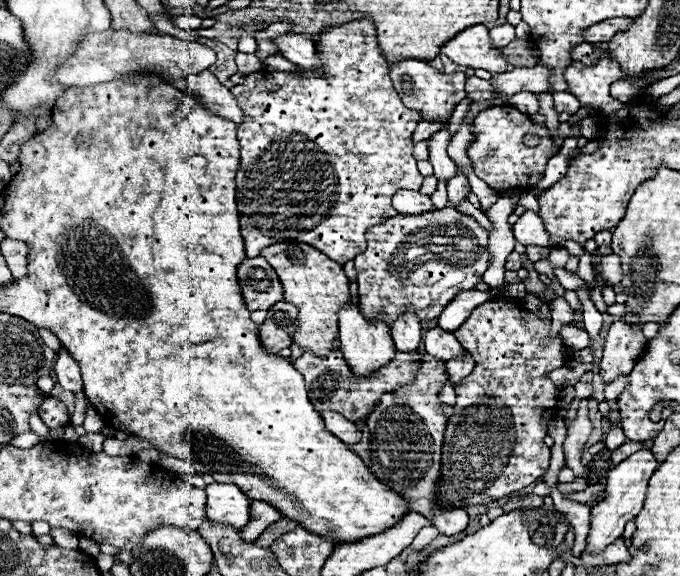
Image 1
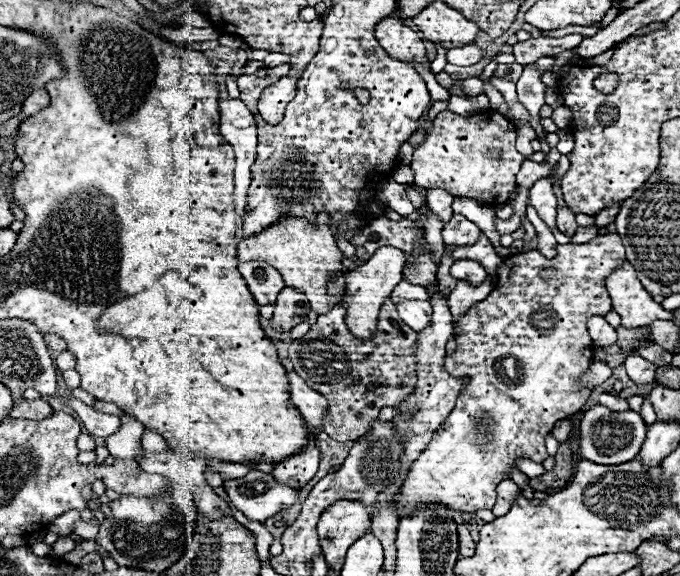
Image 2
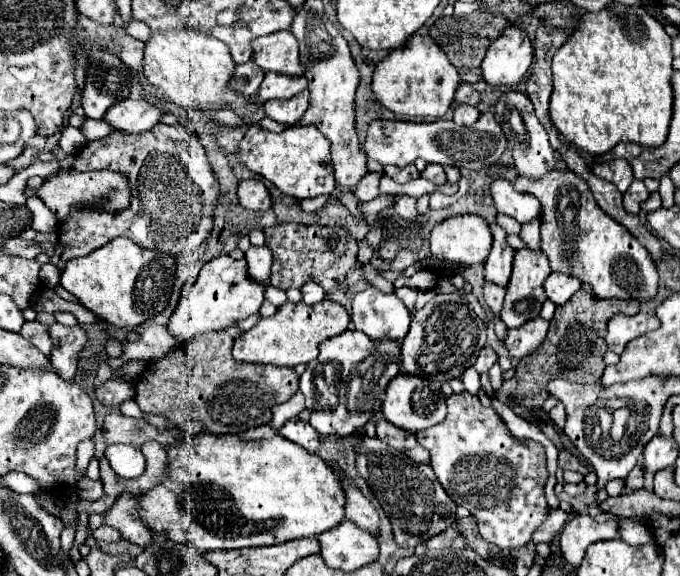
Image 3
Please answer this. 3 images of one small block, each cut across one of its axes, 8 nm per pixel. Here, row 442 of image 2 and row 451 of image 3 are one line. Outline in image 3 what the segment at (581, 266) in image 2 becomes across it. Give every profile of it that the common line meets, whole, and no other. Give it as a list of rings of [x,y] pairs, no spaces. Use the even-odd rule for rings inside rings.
[[[466,390],[460,394],[452,394],[448,400],[448,416],[442,424],[436,424],[428,430],[422,430],[416,434],[418,442],[430,452],[430,466],[438,478],[438,482],[444,486],[446,494],[476,518],[480,536],[496,544],[502,550],[514,550],[524,546],[532,540],[532,532],[546,520],[546,496],[544,486],[548,480],[548,466],[546,466],[546,454],[544,446],[526,440],[516,442],[508,430],[504,420],[494,412],[494,408],[486,408],[480,404],[480,400]]]

